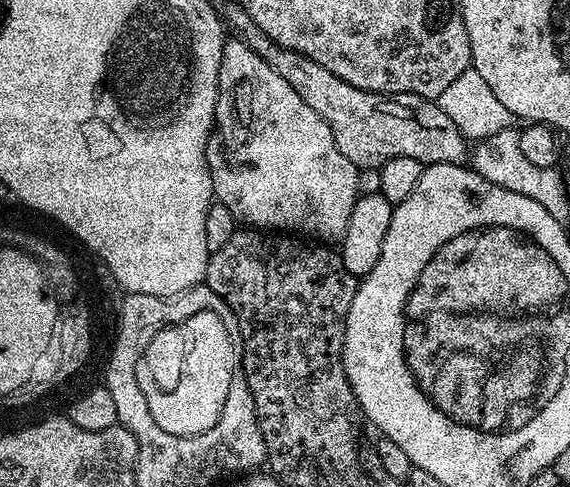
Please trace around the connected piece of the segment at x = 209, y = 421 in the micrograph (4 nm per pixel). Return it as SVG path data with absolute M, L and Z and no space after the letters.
M208 306L204 314L196 316L192 320L192 324L188 324L188 314L176 320L184 320L186 318L186 328L196 328L198 336L200 336L200 348L192 352L188 352L188 366L184 370L182 382L178 386L178 390L174 392L174 396L166 396L162 402L158 402L158 412L154 412L156 420L160 422L162 430L170 430L172 434L178 434L179 438L190 438L193 435L198 437L205 432L213 432L218 423L222 424L223 413L226 413L226 408L230 408L230 394L234 390L234 386L245 386L246 382L240 382L240 378L244 376L236 376L236 368L234 364L242 364L242 362L234 362L234 360L242 360L242 335L240 334L240 326L228 328L226 318L214 310L214 306Z

